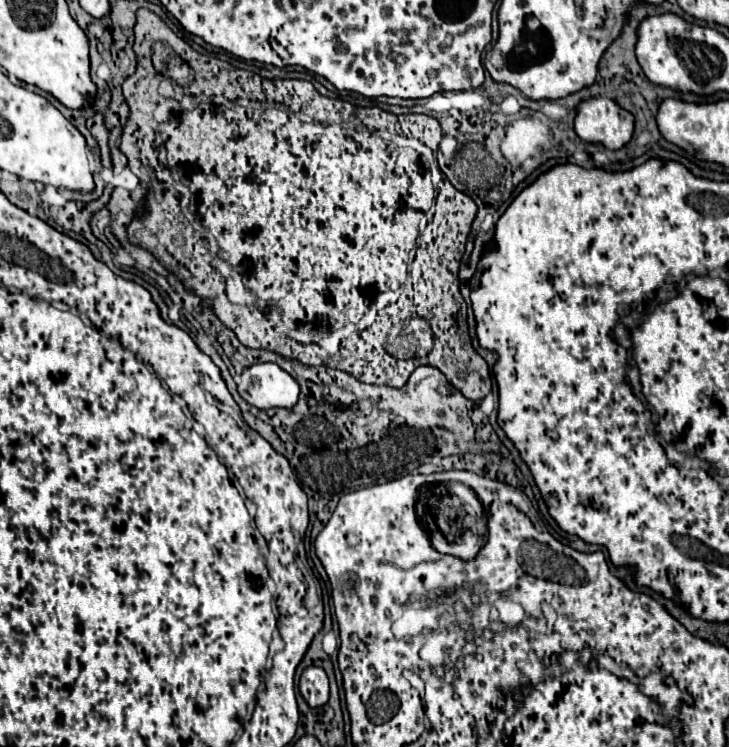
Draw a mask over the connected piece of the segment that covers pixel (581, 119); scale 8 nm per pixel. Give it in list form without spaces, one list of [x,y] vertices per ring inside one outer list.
[[[590,98],[578,106],[574,128],[584,142],[620,150],[632,138],[634,116],[622,110],[612,98]]]

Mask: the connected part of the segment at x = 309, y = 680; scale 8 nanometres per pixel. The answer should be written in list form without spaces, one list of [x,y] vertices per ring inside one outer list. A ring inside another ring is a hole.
[[[308,666],[302,676],[300,676],[300,694],[304,696],[304,700],[312,706],[324,706],[330,698],[330,686],[328,686],[328,676],[320,666]]]

